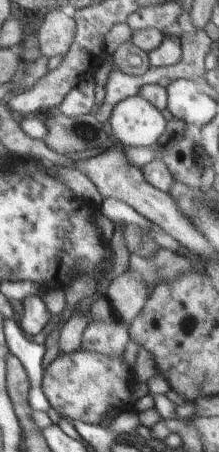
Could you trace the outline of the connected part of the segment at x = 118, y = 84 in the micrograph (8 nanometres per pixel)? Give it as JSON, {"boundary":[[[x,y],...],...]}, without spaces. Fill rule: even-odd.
{"boundary":[[[155,67],[150,68],[143,75],[136,76],[123,73],[119,68],[109,72],[104,85],[106,95],[103,103],[95,106],[93,114],[101,124],[110,119],[111,112],[117,103],[139,93],[140,89],[148,83],[157,83],[161,77],[167,77],[167,67],[161,67],[159,71]]]}

